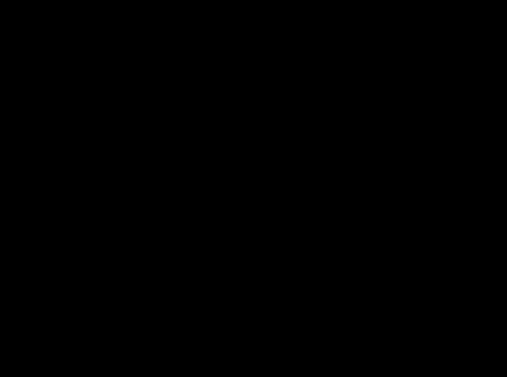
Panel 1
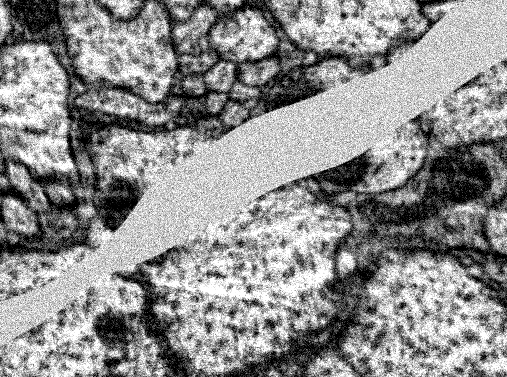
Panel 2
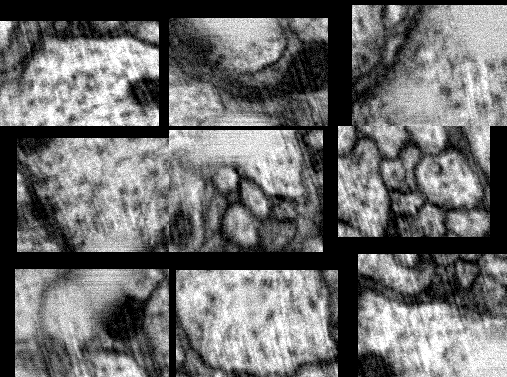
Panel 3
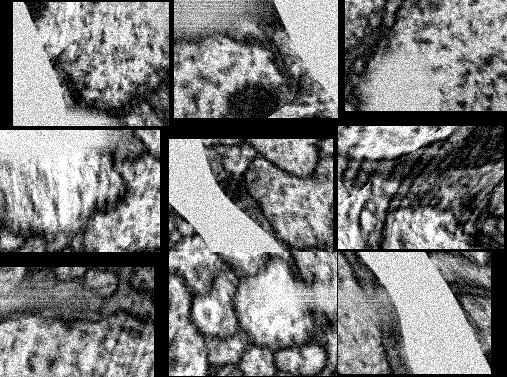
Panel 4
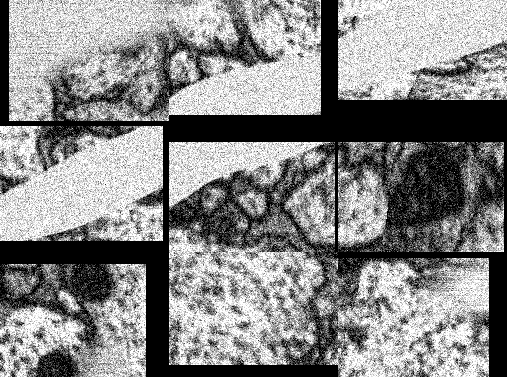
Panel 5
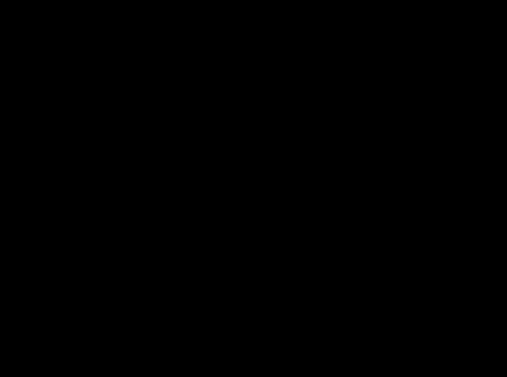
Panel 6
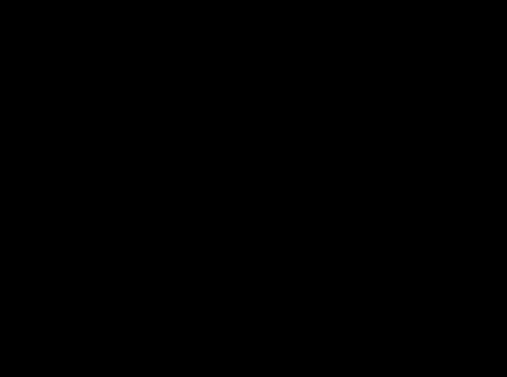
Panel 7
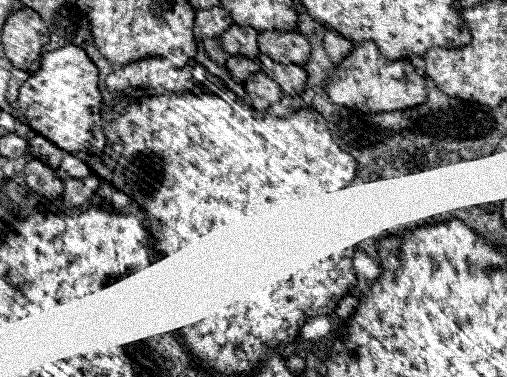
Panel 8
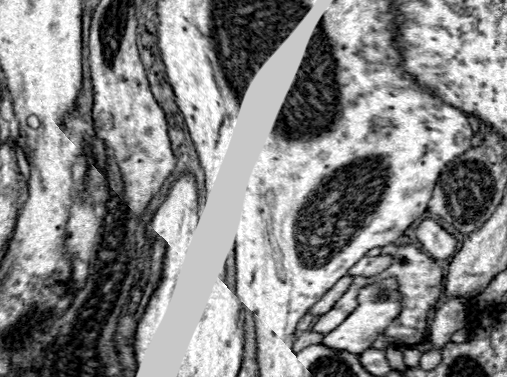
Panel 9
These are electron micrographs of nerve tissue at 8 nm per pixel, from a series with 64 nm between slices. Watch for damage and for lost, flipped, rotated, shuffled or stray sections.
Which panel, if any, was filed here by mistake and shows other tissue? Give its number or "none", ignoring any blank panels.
9

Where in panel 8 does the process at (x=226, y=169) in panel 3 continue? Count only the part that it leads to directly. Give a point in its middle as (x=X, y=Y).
(x=11, y=146)

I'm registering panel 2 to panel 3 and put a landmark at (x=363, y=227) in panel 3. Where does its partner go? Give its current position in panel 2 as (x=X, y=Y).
(x=146, y=91)

